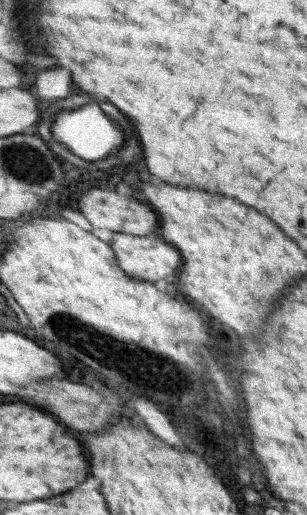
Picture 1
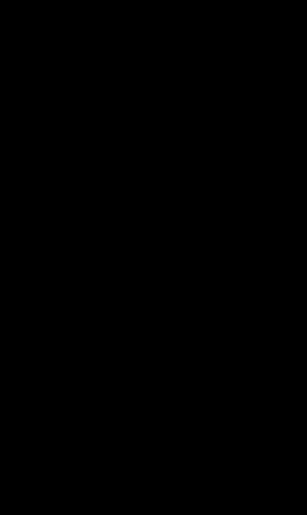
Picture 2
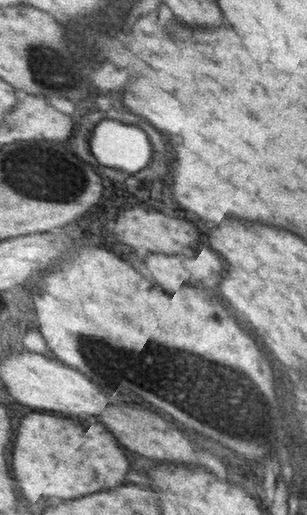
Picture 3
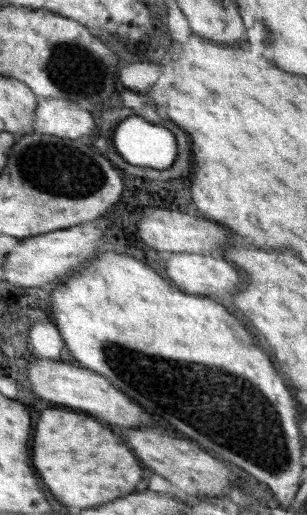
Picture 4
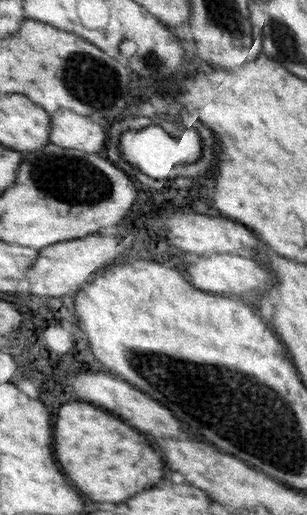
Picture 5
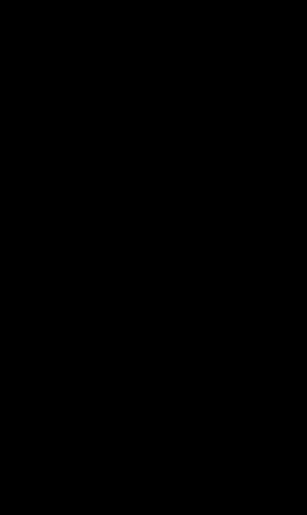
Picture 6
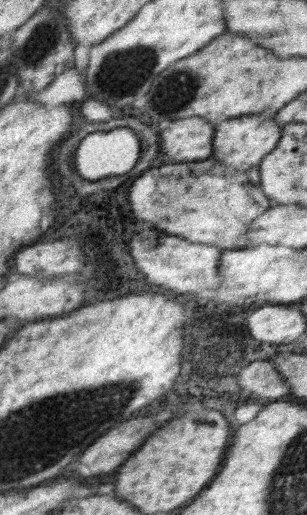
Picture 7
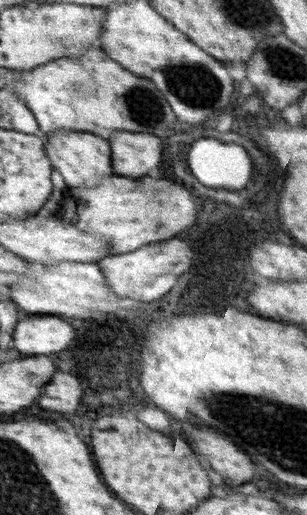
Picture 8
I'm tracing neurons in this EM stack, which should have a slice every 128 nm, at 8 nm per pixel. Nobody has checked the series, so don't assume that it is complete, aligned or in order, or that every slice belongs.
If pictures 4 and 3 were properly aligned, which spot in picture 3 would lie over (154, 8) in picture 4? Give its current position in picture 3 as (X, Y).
(150, 14)

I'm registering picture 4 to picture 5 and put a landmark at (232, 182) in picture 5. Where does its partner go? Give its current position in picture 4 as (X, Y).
(227, 189)

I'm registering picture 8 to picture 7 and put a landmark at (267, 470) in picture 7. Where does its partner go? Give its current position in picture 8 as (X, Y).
(36, 476)

